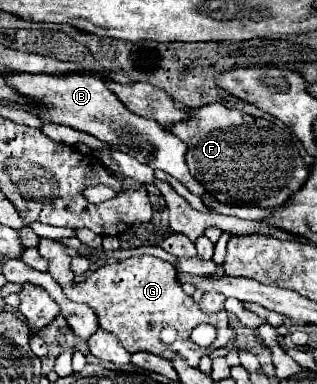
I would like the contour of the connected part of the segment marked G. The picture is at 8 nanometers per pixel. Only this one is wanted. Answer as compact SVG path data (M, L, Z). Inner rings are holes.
M40 239L38 253L48 261L48 273L62 287L64 295L70 301L88 305L98 317L98 327L102 331L114 333L118 337L120 345L128 353L146 351L146 353L160 355L168 361L182 357L188 361L190 367L198 367L198 361L204 355L210 355L214 349L236 347L236 333L228 325L228 313L218 311L218 313L208 315L208 313L200 311L200 307L194 303L194 299L182 291L182 285L176 279L174 265L170 265L162 259L142 255L142 257L130 257L126 261L116 263L116 273L110 273L110 277L100 277L100 295L96 295L96 281L92 283L92 281L76 281L74 279L74 273L70 269L70 257L66 255L64 245L60 245L58 241L52 241L52 239ZM200 323L210 323L218 331L214 345L208 349L198 347L190 339L192 329ZM168 327L176 331L176 339L172 343L164 343L160 339L160 333Z

